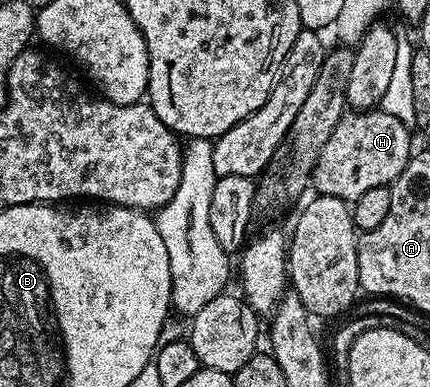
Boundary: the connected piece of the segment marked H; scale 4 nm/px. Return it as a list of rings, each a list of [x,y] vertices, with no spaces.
[[[348,110],[334,128],[334,132],[322,147],[318,155],[316,168],[312,172],[311,183],[321,196],[333,196],[349,202],[362,198],[366,190],[374,190],[374,186],[391,186],[408,168],[408,162],[414,155],[412,136],[409,125],[398,122],[394,114],[386,114],[379,110]]]

